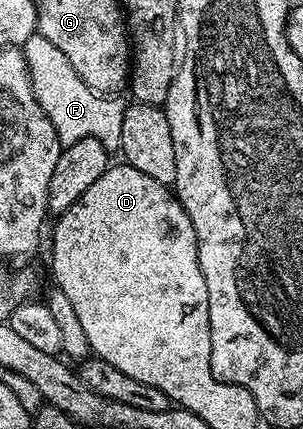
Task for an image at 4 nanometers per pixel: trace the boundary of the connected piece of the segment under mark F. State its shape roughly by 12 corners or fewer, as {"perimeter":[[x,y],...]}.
{"perimeter":[[35,33],[24,48],[40,109],[63,147],[122,146],[126,107],[100,95]]}

